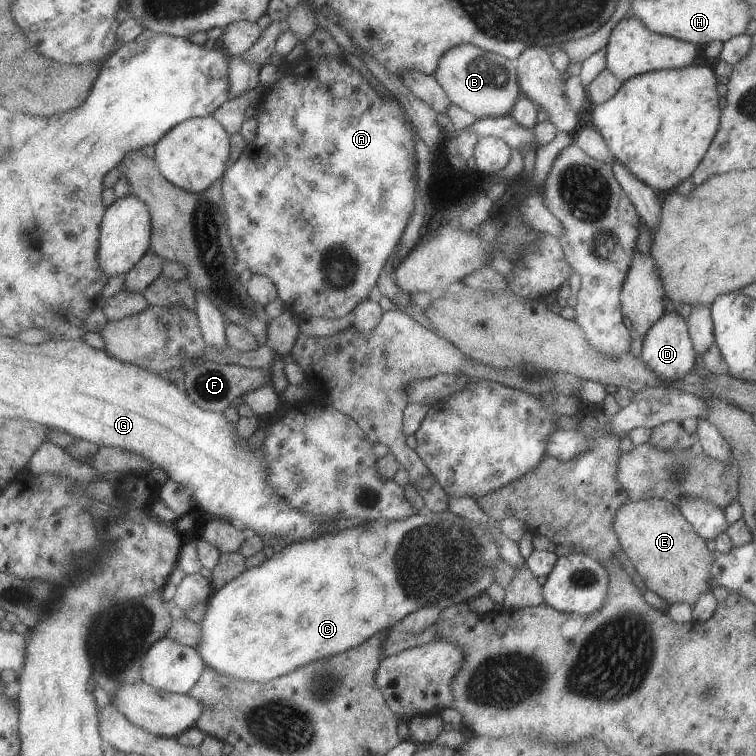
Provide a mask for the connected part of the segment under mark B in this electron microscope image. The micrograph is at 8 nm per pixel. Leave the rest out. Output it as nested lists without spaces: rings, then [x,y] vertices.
[[[462,44],[451,48],[439,62],[439,70],[434,76],[445,88],[453,105],[476,120],[499,118],[512,113],[515,104],[523,95],[515,61],[481,50],[475,44]]]

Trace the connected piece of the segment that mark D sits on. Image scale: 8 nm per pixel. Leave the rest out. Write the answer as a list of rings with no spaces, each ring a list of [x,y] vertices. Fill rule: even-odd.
[[[676,311],[663,314],[657,322],[651,326],[647,334],[642,338],[641,362],[647,366],[647,370],[657,376],[661,382],[671,384],[685,376],[691,368],[697,365],[698,357],[693,349],[685,320]]]

